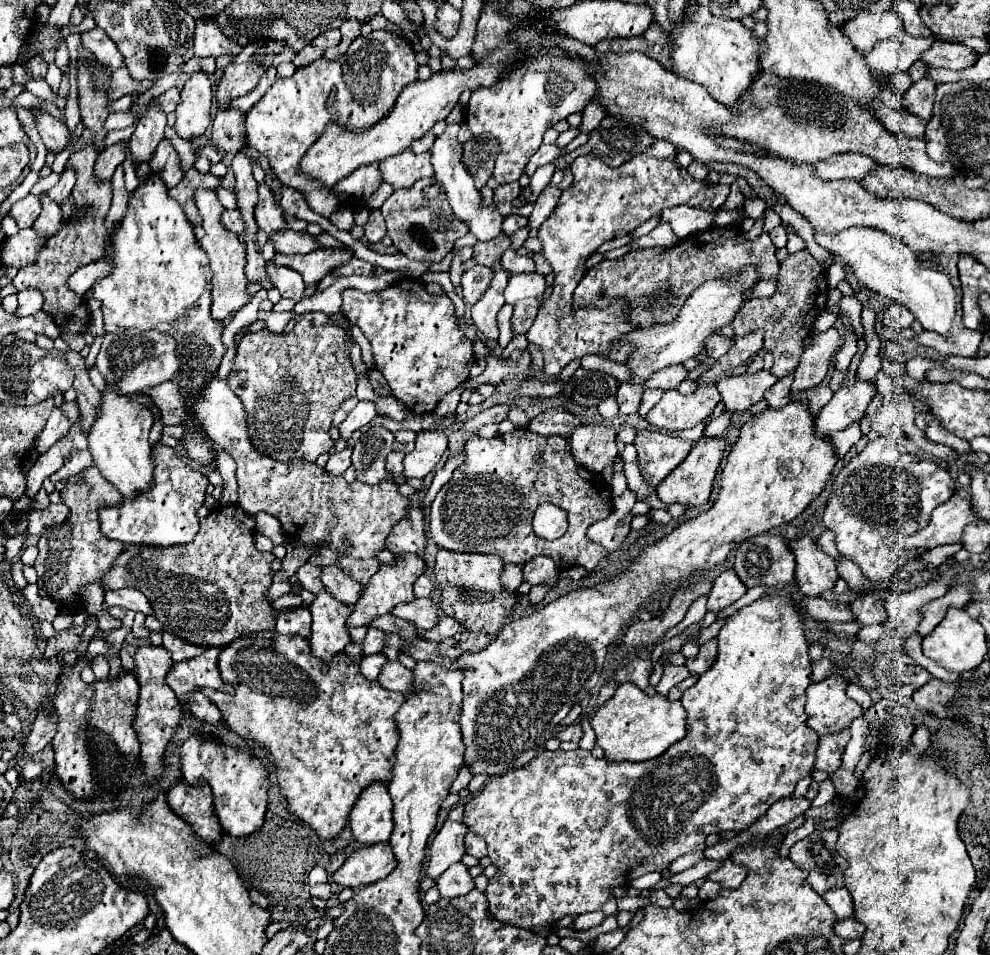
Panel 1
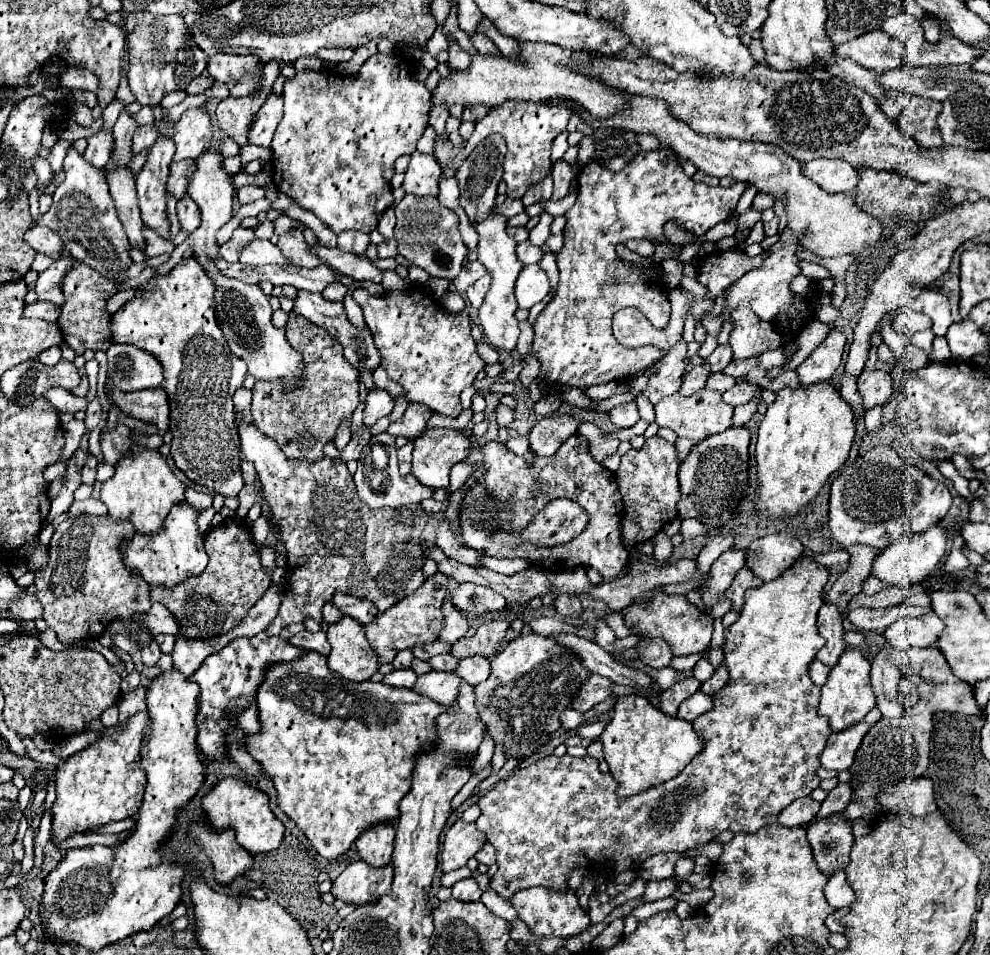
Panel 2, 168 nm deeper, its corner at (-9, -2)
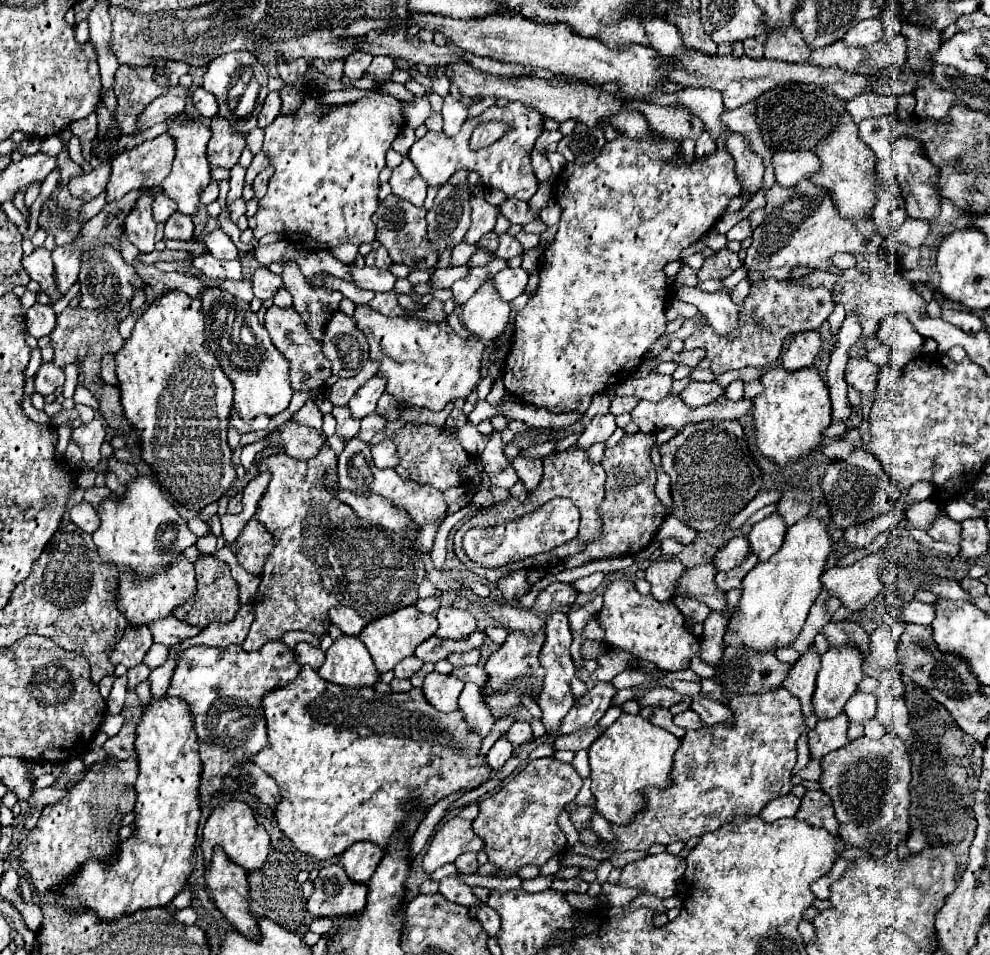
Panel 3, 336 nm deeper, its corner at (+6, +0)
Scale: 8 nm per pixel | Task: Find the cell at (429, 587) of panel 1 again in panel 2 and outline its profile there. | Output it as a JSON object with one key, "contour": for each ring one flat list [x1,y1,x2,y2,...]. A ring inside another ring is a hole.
{"contour":[[459,583,451,601,465,615,481,615,485,611,499,611,505,607,503,595,475,583]]}

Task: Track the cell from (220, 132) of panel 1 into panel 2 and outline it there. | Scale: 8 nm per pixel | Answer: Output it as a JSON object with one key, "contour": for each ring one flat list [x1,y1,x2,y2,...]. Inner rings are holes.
{"contour":[[271,93,269,99,263,103,263,107,253,117,253,123,247,131,249,143,259,145,259,147,269,147,275,127,279,123,279,115,283,115,283,99]]}

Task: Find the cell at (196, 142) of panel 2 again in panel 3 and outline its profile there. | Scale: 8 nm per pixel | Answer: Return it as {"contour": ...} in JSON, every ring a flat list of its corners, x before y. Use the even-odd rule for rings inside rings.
{"contour":[[160,135,154,141,144,141,144,143,136,145,134,149,120,153,120,157,116,157,116,161,110,163,112,171,110,171,110,181,106,187,106,203,124,197,128,191,142,189,142,185,144,187,160,187,160,183,168,175,168,169,172,167,174,151,176,151,176,145,172,145,172,137]]}

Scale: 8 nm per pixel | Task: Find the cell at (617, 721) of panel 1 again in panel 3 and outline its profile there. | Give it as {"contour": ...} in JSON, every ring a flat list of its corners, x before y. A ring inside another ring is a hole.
{"contour":[[622,713,622,717,610,725,606,733,600,735,588,749,596,811,614,825,632,823,634,815,646,807,644,789,670,787,670,771,678,745,680,739,666,729,652,725,640,715]]}

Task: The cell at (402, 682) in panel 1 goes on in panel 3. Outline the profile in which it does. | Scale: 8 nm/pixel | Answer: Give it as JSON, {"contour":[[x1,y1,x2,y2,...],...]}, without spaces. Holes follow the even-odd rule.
{"contour":[[430,673,424,679,424,695,426,699,440,709,442,713,450,713,458,709,458,697,462,693,464,683,454,677,454,675,440,675,440,673]]}

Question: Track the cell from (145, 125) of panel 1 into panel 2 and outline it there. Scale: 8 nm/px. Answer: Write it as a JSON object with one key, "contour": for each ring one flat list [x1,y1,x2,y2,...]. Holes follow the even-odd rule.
{"contour":[[159,135,147,149,147,161,137,173,137,197,141,207,141,219,153,227,163,239,169,235,169,219,165,207,165,187,169,175,169,163,175,155,175,143,169,137]]}

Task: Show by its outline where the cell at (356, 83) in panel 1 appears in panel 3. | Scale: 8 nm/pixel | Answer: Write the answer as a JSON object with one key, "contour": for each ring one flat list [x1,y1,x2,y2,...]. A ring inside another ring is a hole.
{"contour":[[378,87,370,89,368,99,360,99,354,105,346,105,340,109,332,109,328,115,318,117,316,113,324,109,324,105,318,105,318,97,306,95,304,105,296,115,278,115,272,125,264,129,264,151,270,155,270,163,276,167,276,173,272,175,268,183,266,195,258,203,254,237,262,239,268,233,280,233,290,241,304,243,310,249,326,249,332,251,334,247,342,243,372,243,376,227,372,225,372,213,378,205,378,173,386,165,386,151,390,149,392,141,404,127,404,115,402,107,404,103,378,93]]}

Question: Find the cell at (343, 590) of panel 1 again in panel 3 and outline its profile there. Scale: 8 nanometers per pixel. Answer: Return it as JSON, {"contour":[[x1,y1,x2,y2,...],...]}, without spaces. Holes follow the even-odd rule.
{"contour":[[336,607,330,613,330,621,344,633,344,635,360,635,360,631,366,627,366,621,352,609,352,607]]}

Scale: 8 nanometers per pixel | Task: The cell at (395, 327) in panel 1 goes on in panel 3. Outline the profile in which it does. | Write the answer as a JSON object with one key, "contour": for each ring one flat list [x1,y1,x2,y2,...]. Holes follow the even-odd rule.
{"contour":[[366,305,356,307,354,321,356,321,358,329,368,337,370,359,380,361,378,375,388,379,386,393,390,393,396,399,396,403,406,405,406,407,424,407,430,411,442,411,448,403,452,403,460,397,466,399,478,385,484,345,482,345,482,341,466,341,466,339,458,337,446,321,428,323,428,321,420,321,414,317,392,317,390,319,382,313,370,311,370,307,366,307]]}

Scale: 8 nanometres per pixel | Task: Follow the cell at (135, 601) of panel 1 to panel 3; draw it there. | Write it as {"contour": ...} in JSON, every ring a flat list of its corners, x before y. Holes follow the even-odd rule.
{"contour":[[166,617,164,621,156,621,156,625,150,629,152,635,154,635,154,643,162,643,166,647,174,647,190,637,196,637,202,627,194,627,194,625,188,625,184,621,176,621,174,617]]}

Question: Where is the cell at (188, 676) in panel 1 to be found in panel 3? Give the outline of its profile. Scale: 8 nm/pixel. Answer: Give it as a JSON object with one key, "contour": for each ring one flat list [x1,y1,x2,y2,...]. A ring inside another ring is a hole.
{"contour":[[270,641,260,651,244,651,242,645,234,645,228,649,216,647,188,647,182,649,176,657,176,669,166,691,166,697,184,699,190,707,194,719,194,731,198,735,200,745,200,759,204,765,202,779,200,779,200,797,202,803,210,803,216,795,234,795,240,791,250,789,250,775,244,771,244,763,248,763,260,749,268,747,268,733,266,733,266,719,262,709,262,699,274,689,286,687,294,681,300,673,300,665,294,659,294,653,282,641]]}

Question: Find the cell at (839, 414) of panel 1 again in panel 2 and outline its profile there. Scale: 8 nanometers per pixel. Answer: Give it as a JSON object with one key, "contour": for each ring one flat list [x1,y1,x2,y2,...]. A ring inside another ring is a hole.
{"contour":[[867,371,857,379,857,391,863,397,863,407,873,409,875,405,885,405,893,393,891,377,887,371]]}

